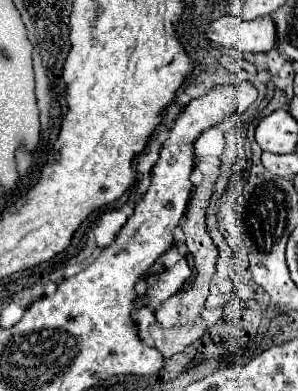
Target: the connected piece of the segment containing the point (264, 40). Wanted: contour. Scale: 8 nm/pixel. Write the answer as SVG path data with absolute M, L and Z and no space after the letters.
M222 16L210 24L206 36L218 46L252 54L276 48L276 24L270 16L262 16L252 22L238 16Z

